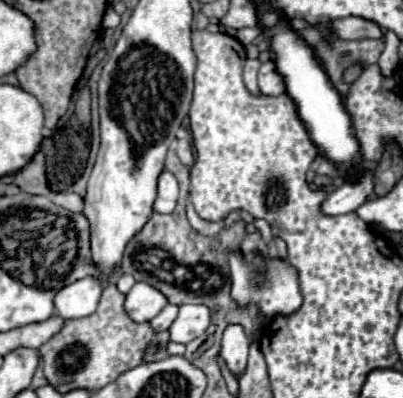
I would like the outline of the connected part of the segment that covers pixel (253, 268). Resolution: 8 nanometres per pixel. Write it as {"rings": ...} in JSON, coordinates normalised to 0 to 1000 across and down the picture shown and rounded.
{"rings":[[[573,636],[568,671],[573,671],[573,706],[578,706],[573,746],[603,766],[633,761],[643,786],[653,791],[658,817],[682,791],[717,791],[722,781],[737,781],[742,761],[752,761],[752,746],[742,741],[742,706],[732,701],[732,676],[712,656],[658,651],[638,641],[623,661],[613,661],[593,636]]]}

